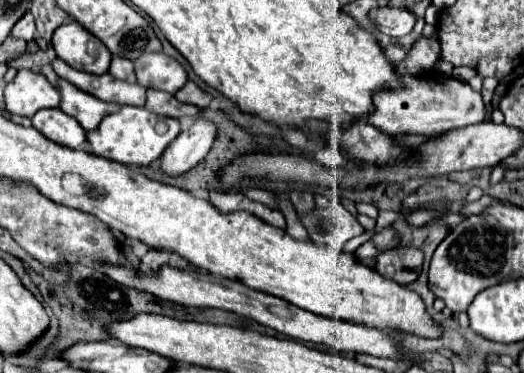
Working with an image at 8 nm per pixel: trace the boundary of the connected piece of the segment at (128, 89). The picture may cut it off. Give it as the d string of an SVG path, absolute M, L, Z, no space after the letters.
M54 59L52 67L58 77L72 81L76 87L84 89L86 93L92 93L94 97L108 101L108 103L118 103L118 105L136 105L142 107L146 103L146 89L138 83L128 83L112 77L110 73L104 75L92 75L84 71L76 71L74 67L66 65L62 59Z

